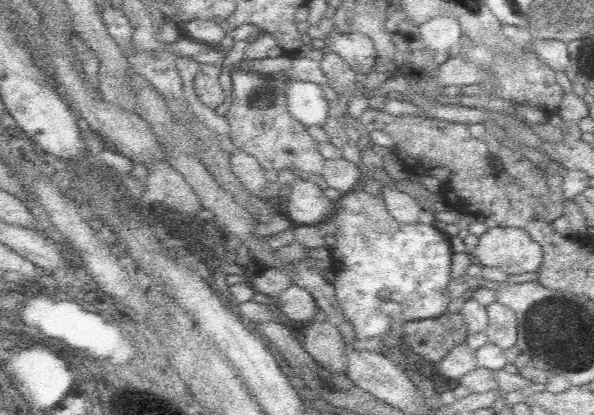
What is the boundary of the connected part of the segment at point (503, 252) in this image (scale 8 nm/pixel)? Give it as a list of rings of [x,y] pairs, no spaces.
[[[493,227],[480,236],[471,257],[482,266],[500,268],[508,275],[537,272],[542,246],[523,228]]]

